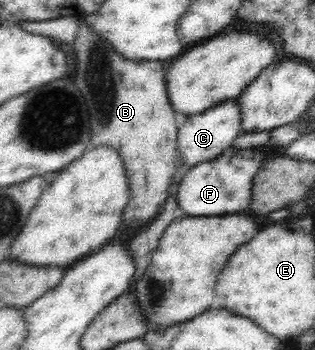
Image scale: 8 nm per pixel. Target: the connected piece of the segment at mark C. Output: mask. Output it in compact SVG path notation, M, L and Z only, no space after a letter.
M237 98L224 102L207 109L205 113L189 117L185 125L177 129L177 157L188 169L202 161L215 159L228 147L232 146L233 140L241 133L241 109Z

